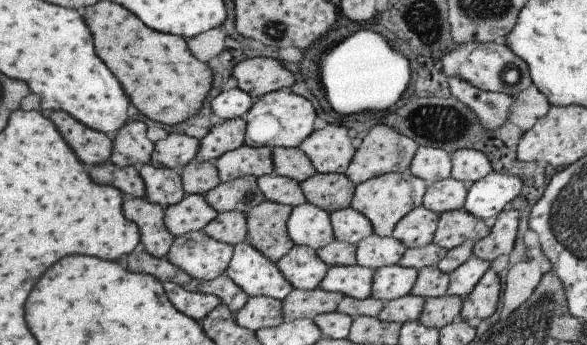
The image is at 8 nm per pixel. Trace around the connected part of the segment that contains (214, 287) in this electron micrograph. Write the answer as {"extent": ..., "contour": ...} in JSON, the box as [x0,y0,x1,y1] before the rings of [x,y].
{"extent":[184,274,250,313],"contour":[[[222,274],[212,281],[200,281],[193,279],[184,286],[194,293],[207,293],[221,298],[233,313],[239,313],[248,304],[250,296],[229,275]]]}

